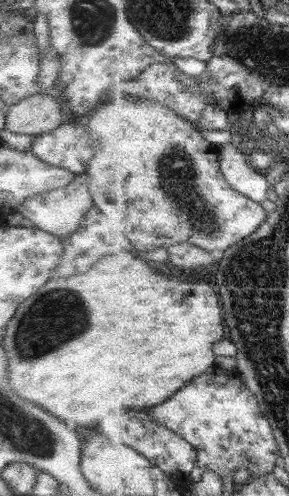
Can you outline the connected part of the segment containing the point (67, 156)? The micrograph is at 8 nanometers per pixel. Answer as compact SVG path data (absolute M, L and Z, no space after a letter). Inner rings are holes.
M65 121L49 132L33 136L30 151L45 164L80 175L91 158L93 147L82 123Z

